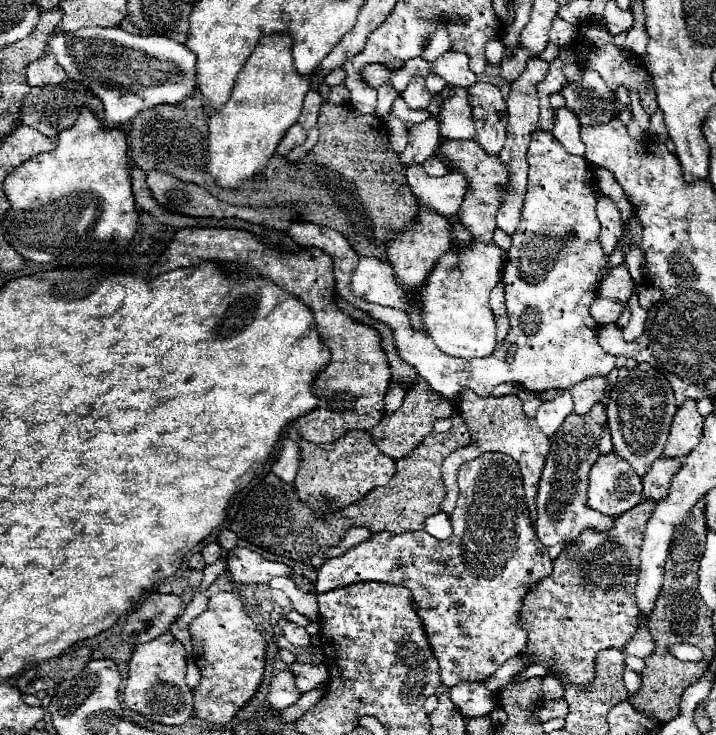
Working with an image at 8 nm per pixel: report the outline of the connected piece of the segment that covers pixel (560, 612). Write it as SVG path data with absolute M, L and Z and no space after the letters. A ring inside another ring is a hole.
M642 500L632 510L616 516L610 530L584 530L554 560L554 572L526 594L520 626L528 634L522 656L530 664L552 662L550 676L564 676L568 684L586 688L596 676L596 654L630 642L640 624L640 608L634 596L640 572L640 544L654 506L654 500Z

